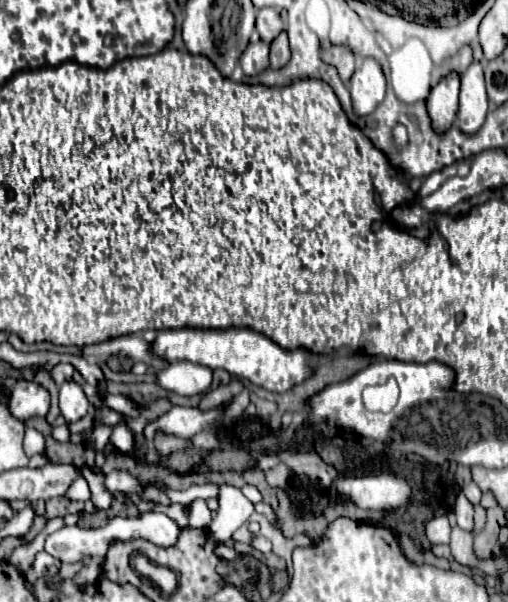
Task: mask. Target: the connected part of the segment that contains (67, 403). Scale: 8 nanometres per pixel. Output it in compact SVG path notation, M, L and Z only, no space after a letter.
M73 379L65 381L59 387L59 409L61 409L61 415L69 423L79 421L89 411L89 401L87 401L87 397L83 393L83 387L79 383L75 383Z

